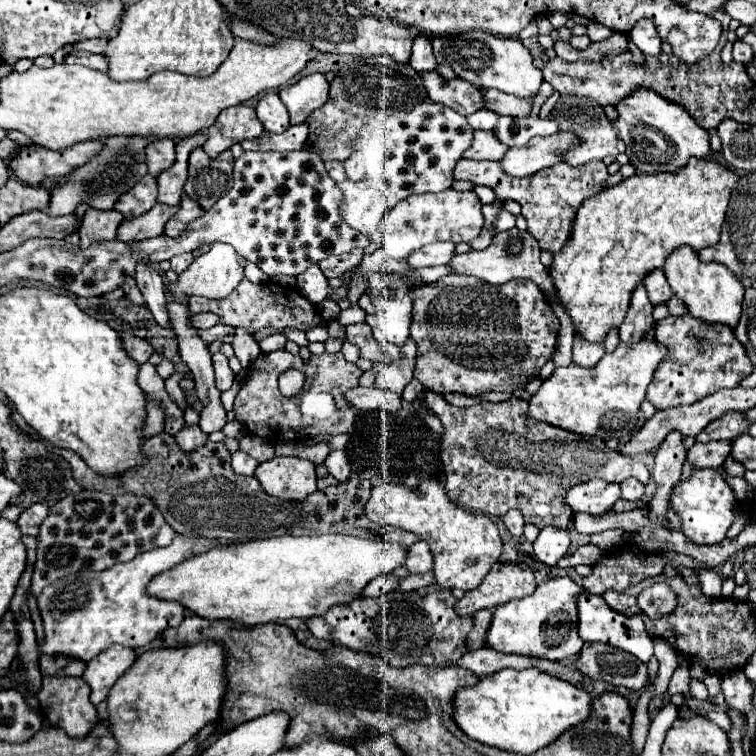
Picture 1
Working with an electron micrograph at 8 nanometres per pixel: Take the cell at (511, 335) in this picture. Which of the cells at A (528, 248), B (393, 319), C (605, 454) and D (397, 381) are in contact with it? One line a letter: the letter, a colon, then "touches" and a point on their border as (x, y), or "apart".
A: touches (498, 283)
B: touches (411, 311)
C: touches (435, 391)
D: touches (416, 353)

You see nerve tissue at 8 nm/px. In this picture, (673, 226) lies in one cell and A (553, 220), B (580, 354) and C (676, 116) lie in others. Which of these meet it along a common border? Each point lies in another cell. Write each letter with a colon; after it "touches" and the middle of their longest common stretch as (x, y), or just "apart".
A: touches (574, 219)
B: touches (588, 339)
C: touches (675, 170)

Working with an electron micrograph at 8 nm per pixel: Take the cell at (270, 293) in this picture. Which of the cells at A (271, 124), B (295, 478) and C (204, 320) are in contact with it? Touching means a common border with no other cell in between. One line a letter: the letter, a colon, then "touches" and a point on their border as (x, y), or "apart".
A: apart
B: apart
C: touches (208, 311)

